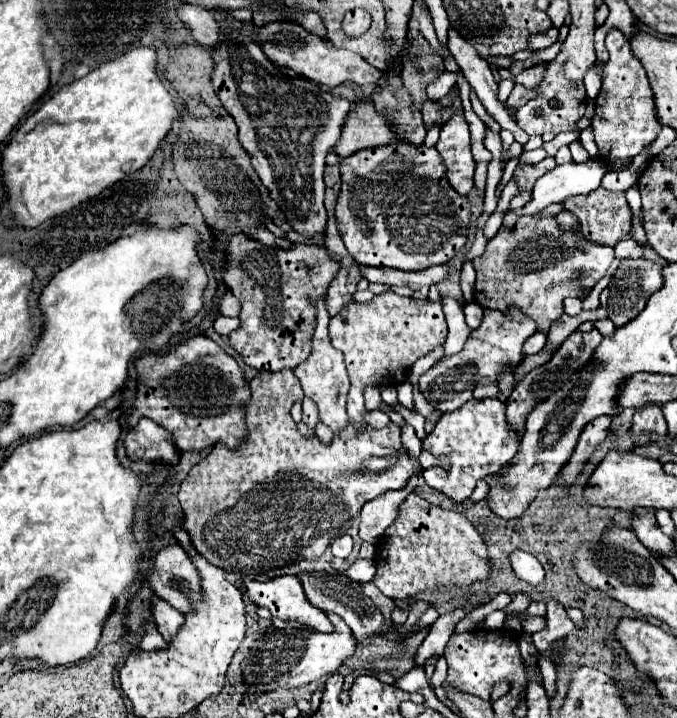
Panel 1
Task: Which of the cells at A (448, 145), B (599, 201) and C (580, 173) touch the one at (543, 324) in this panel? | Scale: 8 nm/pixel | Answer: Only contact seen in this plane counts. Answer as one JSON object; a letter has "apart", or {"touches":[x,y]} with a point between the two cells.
{"A":"apart","B":{"touches":[593,242]},"C":{"touches":[516,219]}}

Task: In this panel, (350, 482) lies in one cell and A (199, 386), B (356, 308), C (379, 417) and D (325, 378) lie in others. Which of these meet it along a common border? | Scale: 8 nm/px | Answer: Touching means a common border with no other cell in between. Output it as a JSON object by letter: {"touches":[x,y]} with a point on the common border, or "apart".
{"A":{"touches":[244,422]},"B":{"touches":[356,426]},"C":{"touches":[378,427]},"D":{"touches":[300,382]}}

